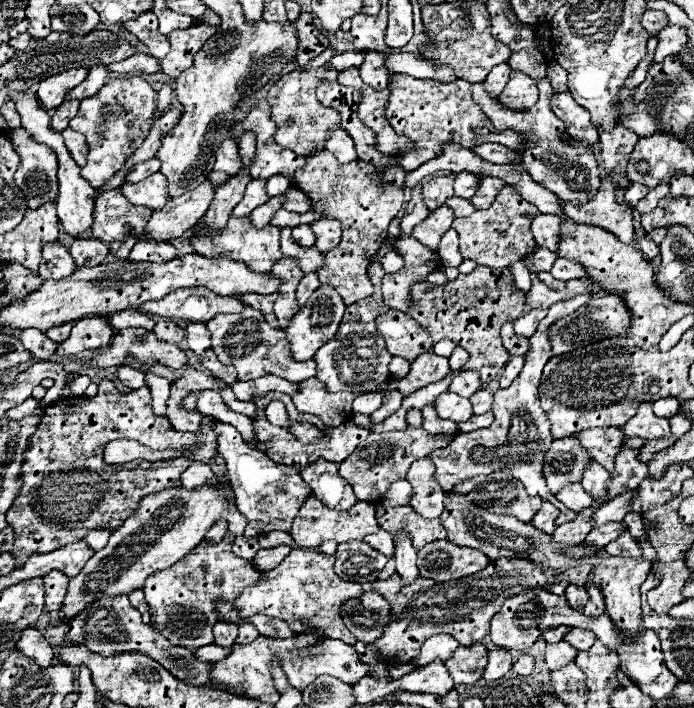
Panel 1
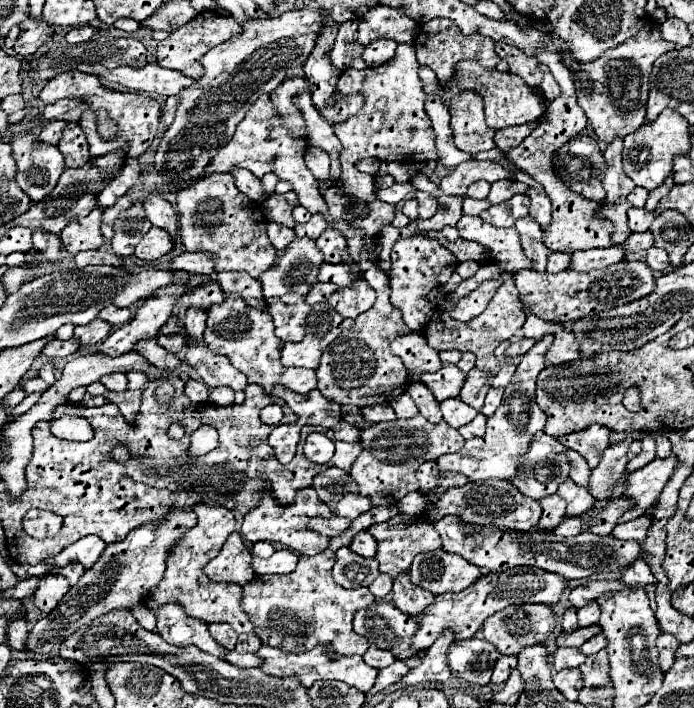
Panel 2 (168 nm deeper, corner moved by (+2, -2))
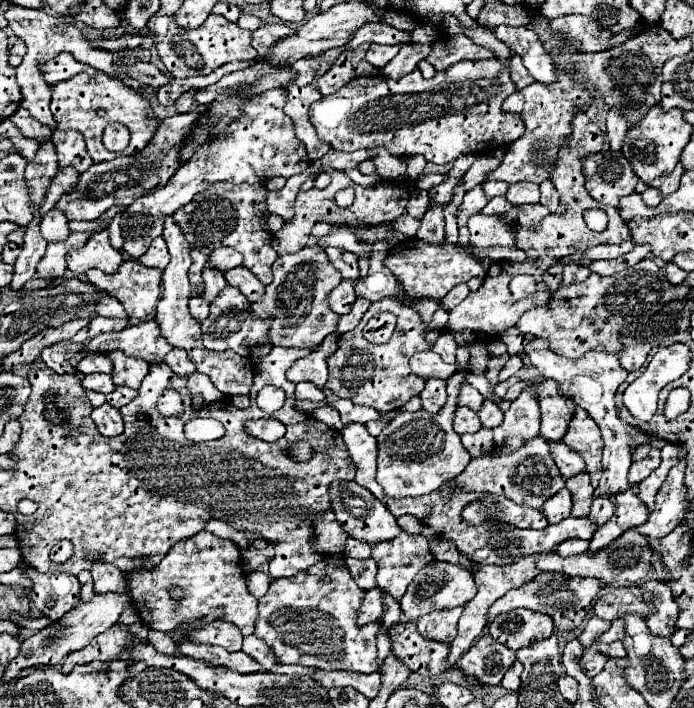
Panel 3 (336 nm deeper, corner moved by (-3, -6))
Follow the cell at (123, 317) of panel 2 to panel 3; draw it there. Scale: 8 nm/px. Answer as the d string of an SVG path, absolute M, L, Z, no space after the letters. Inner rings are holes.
M104 295L104 297L100 297L100 301L96 301L96 315L102 315L102 317L126 317L124 307L120 305L120 301L116 301L110 295Z

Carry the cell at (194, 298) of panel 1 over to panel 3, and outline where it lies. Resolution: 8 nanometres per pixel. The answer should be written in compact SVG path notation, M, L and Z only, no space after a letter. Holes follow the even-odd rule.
M206 263L206 267L204 267L202 279L204 279L204 285L206 285L202 297L204 297L206 301L214 301L216 295L226 287L226 279L224 279L224 275L220 273L220 269L212 269L208 263Z

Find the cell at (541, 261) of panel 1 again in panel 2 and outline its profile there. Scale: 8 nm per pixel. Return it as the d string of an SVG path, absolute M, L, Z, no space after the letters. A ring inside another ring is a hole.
M549 253L549 259L547 259L547 273L565 271L567 265L569 265L569 259L571 259L569 253Z

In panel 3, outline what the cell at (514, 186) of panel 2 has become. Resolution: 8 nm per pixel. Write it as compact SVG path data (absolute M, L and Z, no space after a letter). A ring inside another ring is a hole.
M512 183L508 193L508 201L512 205L522 205L522 203L538 203L540 199L540 189L536 183Z

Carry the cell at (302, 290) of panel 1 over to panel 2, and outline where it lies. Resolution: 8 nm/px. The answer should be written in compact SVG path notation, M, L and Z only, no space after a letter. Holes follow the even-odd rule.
M315 283L315 285L311 285L311 291L307 293L305 301L309 305L315 305L319 301L327 301L333 291L337 291L337 285L333 285L333 283Z

